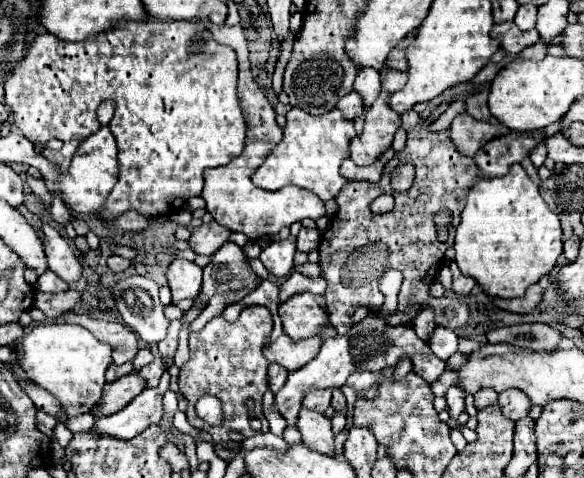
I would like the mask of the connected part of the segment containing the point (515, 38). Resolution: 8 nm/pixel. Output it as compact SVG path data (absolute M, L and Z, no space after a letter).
M507 21L507 23L493 25L491 37L493 37L493 39L499 39L499 41L501 41L501 47L503 47L507 53L521 53L521 49L531 47L531 45L539 39L539 33L537 33L535 29L523 33L513 21L511 21L511 23Z

